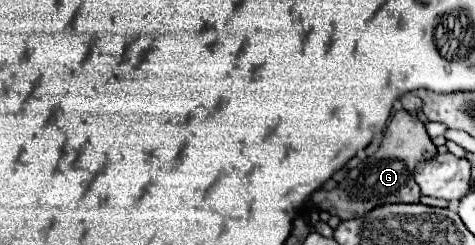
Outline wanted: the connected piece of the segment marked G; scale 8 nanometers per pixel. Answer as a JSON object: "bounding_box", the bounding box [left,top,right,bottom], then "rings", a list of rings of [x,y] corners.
{"bounding_box":[311,110,437,220],"rings":[[[399,110],[393,114],[391,122],[387,124],[385,138],[383,138],[379,150],[373,156],[365,158],[363,162],[347,164],[347,168],[349,168],[347,176],[329,192],[317,190],[311,196],[311,204],[341,220],[361,218],[381,204],[399,204],[399,202],[415,204],[415,202],[419,202],[421,194],[419,194],[417,182],[411,176],[413,168],[417,162],[429,160],[435,154],[437,154],[437,148],[433,146],[429,134],[425,130],[425,124],[417,116],[413,116],[405,110]]]}

